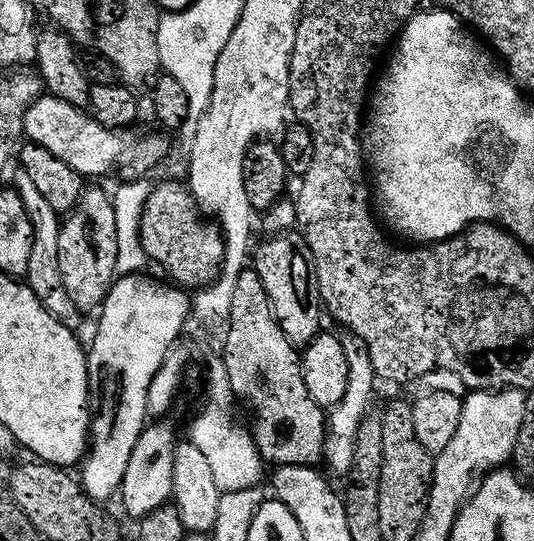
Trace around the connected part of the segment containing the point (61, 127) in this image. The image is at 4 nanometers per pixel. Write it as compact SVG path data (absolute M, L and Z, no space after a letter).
M42 93L26 109L24 133L31 142L42 145L42 149L50 149L54 157L66 161L70 169L79 175L104 175L121 162L126 151L126 142L119 130L102 125L93 119L85 108L70 105L70 101L62 101L57 95Z

